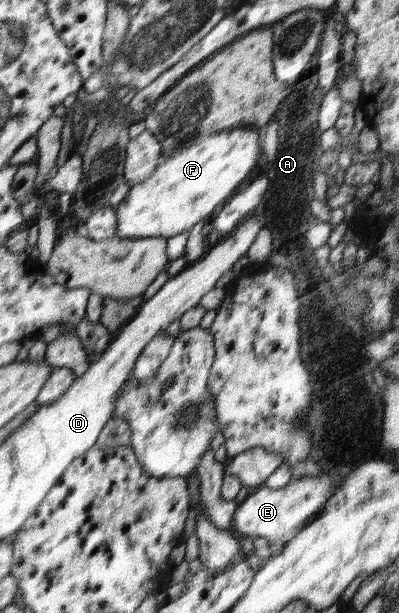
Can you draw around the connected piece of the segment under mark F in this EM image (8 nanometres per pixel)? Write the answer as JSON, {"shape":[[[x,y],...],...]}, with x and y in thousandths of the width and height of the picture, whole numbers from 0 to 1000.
{"shape":[[[602,207],[521,222],[499,222],[434,253],[414,256],[414,263],[404,264],[368,292],[326,302],[316,323],[286,339],[293,359],[288,387],[298,390],[393,385],[424,388],[439,387],[446,380],[476,377],[499,357],[534,347],[534,338],[566,331],[564,325],[576,325],[579,315],[589,318],[589,308],[609,299],[609,292],[624,289],[649,256],[654,256],[649,220],[644,220],[644,210],[634,214],[632,207]]]}

